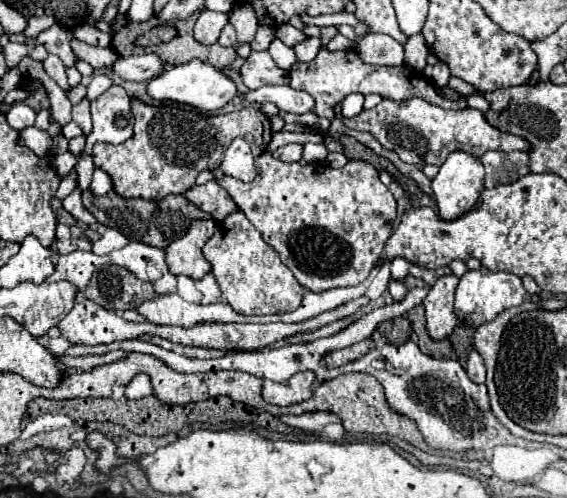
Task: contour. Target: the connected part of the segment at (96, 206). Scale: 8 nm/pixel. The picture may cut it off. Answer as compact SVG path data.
M83 191L83 205L87 211L91 211L95 215L95 219L101 225L117 229L127 239L135 239L139 243L147 243L147 245L161 247L161 249L167 249L169 243L183 237L189 231L191 221L211 217L209 213L205 213L205 211L197 209L193 203L189 203L183 195L169 195L155 203L155 201L145 201L145 199L123 199L115 191L109 191L103 197L93 197L91 191Z

